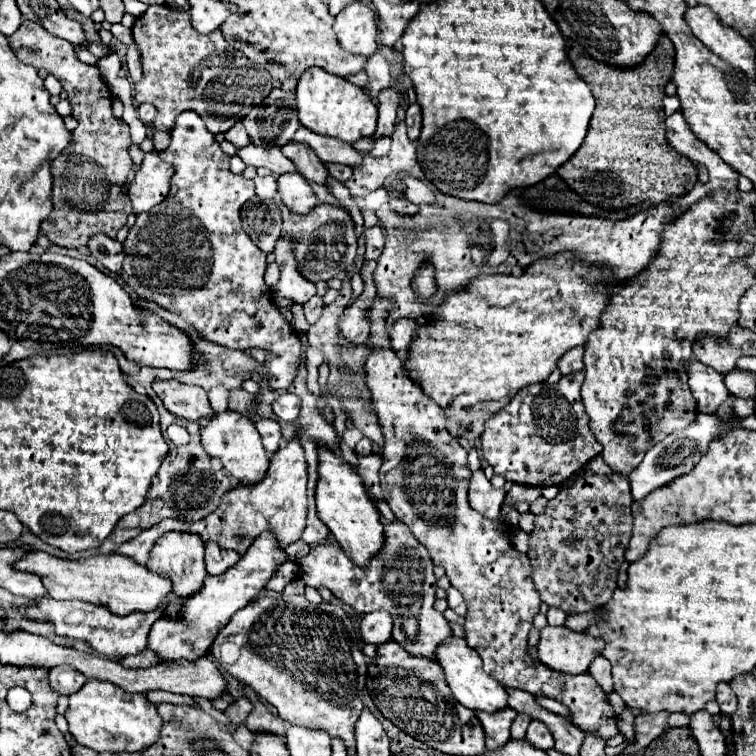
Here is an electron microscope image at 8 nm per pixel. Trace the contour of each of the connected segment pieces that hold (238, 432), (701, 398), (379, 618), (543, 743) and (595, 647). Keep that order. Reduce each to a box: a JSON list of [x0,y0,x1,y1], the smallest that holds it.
[[201,412,269,486],[685,358,729,414],[361,610,393,644],[525,720,553,750],[537,626,603,674]]

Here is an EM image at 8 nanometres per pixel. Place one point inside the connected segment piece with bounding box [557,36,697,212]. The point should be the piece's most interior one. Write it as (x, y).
(625, 160)

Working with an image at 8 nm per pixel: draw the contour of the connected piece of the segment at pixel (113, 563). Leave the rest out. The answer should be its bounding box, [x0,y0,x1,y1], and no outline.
[15,552,171,616]

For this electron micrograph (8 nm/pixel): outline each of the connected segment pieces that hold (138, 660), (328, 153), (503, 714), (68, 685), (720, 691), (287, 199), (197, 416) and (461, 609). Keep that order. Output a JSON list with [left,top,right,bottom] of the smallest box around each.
[[121,648,163,668],[291,128,361,166],[477,708,517,750],[49,664,87,696],[717,682,737,714],[277,172,317,214],[153,380,215,420],[447,586,467,616]]

